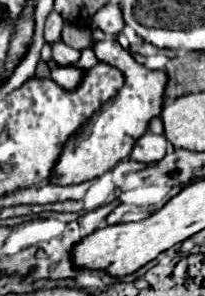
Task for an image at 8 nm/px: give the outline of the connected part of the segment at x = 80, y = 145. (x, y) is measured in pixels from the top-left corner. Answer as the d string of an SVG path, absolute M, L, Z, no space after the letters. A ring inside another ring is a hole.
M111 35L111 39L99 41L93 45L93 51L99 61L115 65L125 75L125 85L119 93L104 103L98 111L86 122L83 135L77 139L67 141L53 173L51 181L57 185L73 185L83 183L95 177L101 177L109 169L113 169L119 161L129 157L135 141L147 133L149 123L153 117L159 117L165 105L165 87L167 87L167 73L153 71L145 65L137 63L129 51L125 51L119 41Z

